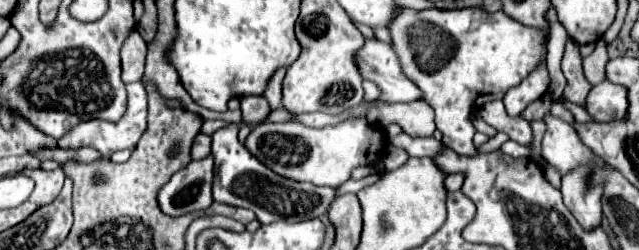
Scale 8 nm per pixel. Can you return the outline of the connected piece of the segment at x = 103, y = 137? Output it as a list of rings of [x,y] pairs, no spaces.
[[[141,82],[127,84],[127,112],[119,122],[105,122],[105,120],[85,120],[71,128],[69,134],[59,138],[61,148],[77,148],[77,146],[91,146],[99,150],[103,156],[111,156],[117,150],[133,150],[147,130],[147,92]]]

